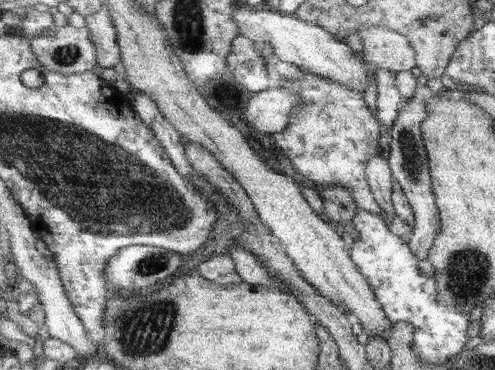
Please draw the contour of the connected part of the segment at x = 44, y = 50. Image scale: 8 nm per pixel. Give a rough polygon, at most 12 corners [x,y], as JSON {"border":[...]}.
{"border":[[54,26],[30,43],[39,62],[59,74],[99,65],[87,26]]}

